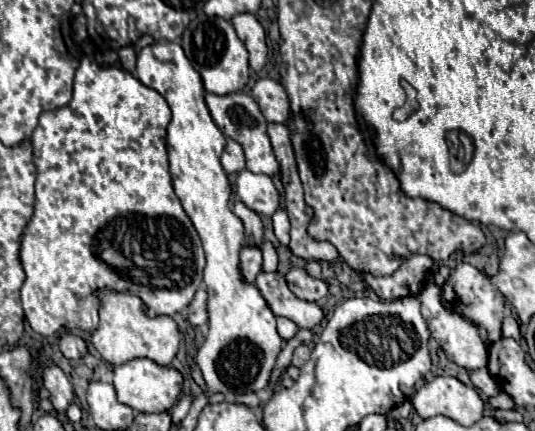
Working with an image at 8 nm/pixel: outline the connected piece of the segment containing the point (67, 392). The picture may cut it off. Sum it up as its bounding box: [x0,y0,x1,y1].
[43,366,73,414]

